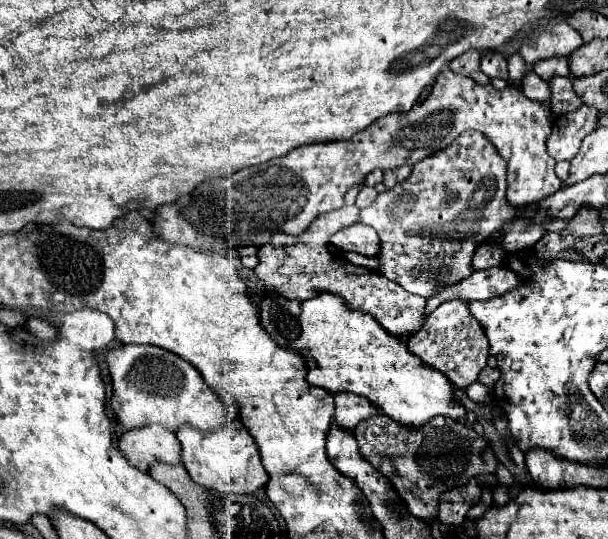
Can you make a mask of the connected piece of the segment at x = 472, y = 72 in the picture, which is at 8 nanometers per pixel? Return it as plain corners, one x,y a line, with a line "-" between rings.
465,52
463,56
455,58
449,68
457,74
463,74
463,76
469,76
473,78
477,84
489,84
489,78
481,72
479,68
479,62
481,62
481,54
479,52

